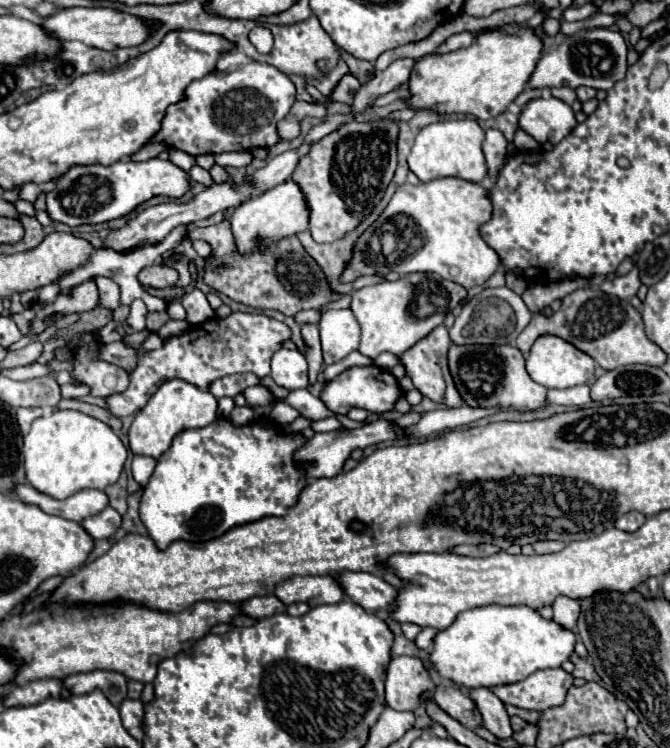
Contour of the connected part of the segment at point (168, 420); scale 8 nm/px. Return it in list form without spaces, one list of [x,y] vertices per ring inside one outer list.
[[[168,380],[158,388],[158,392],[148,400],[148,404],[136,412],[134,422],[128,430],[130,450],[136,456],[160,458],[180,430],[200,428],[216,420],[216,408],[218,402],[208,390],[200,390],[184,380]]]

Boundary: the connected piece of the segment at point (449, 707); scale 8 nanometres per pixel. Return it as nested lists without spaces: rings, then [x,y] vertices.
[[[438,682],[436,690],[434,690],[434,702],[448,716],[452,716],[454,720],[458,720],[466,728],[474,730],[474,728],[482,726],[480,710],[476,708],[474,700],[468,694],[464,694],[464,690],[460,690],[458,686],[454,686],[450,682]]]

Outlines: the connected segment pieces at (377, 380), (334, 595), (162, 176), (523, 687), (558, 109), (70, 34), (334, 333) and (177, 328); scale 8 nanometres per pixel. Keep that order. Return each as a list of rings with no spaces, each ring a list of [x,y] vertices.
[[[376,364],[372,366],[356,366],[348,368],[342,374],[338,374],[334,380],[330,380],[322,392],[322,402],[334,412],[334,414],[348,414],[352,408],[364,408],[368,412],[386,414],[394,410],[394,404],[404,396],[398,380],[390,370],[384,370]]]
[[[296,576],[278,584],[274,594],[284,604],[306,602],[310,608],[344,600],[344,592],[340,592],[340,584],[336,584],[332,576]]]
[[[150,158],[146,162],[120,160],[112,166],[100,164],[74,166],[54,182],[56,182],[54,190],[46,192],[48,214],[52,220],[68,226],[116,220],[134,212],[140,204],[144,204],[152,196],[182,198],[192,188],[192,180],[182,168],[178,168],[170,160],[160,158]]]
[[[550,668],[550,670],[538,670],[522,682],[494,686],[490,690],[504,704],[542,712],[544,708],[556,708],[564,704],[572,682],[574,682],[572,674],[564,672],[562,668]]]
[[[554,96],[530,100],[518,118],[520,130],[540,144],[558,144],[576,124],[572,108]]]
[[[64,8],[54,16],[44,18],[42,26],[64,42],[80,40],[100,50],[116,50],[116,48],[142,44],[144,40],[148,40],[148,32],[152,32],[156,24],[152,24],[152,20],[144,24],[144,20],[136,20],[136,16],[128,16],[126,12],[114,8]]]
[[[330,310],[320,320],[320,340],[324,352],[324,364],[340,362],[350,352],[358,350],[360,326],[350,310]]]
[[[168,320],[168,322],[160,328],[160,336],[162,336],[162,340],[166,340],[166,338],[170,338],[170,336],[174,336],[174,334],[184,332],[186,328],[188,328],[188,322],[184,322],[184,320]]]

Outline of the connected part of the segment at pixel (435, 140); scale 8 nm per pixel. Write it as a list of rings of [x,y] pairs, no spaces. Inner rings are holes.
[[[446,120],[428,124],[414,140],[412,152],[408,156],[408,166],[420,178],[420,182],[430,182],[446,176],[462,178],[468,182],[482,182],[488,174],[482,154],[482,142],[484,130],[476,120]]]

